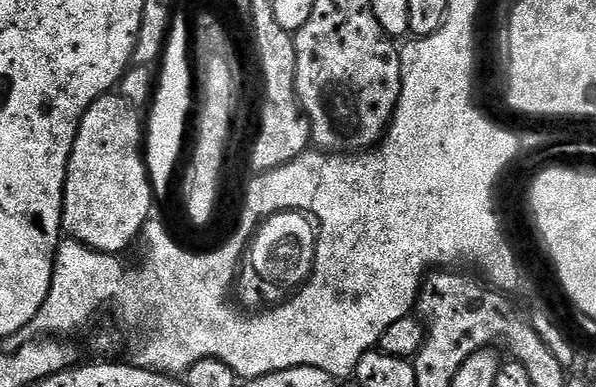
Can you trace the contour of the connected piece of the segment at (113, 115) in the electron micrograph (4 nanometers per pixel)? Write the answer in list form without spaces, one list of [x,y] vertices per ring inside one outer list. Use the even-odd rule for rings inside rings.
[[[119,94],[102,96],[84,114],[67,167],[63,232],[94,252],[123,254],[152,219],[153,189],[145,163],[145,128],[134,107]]]

